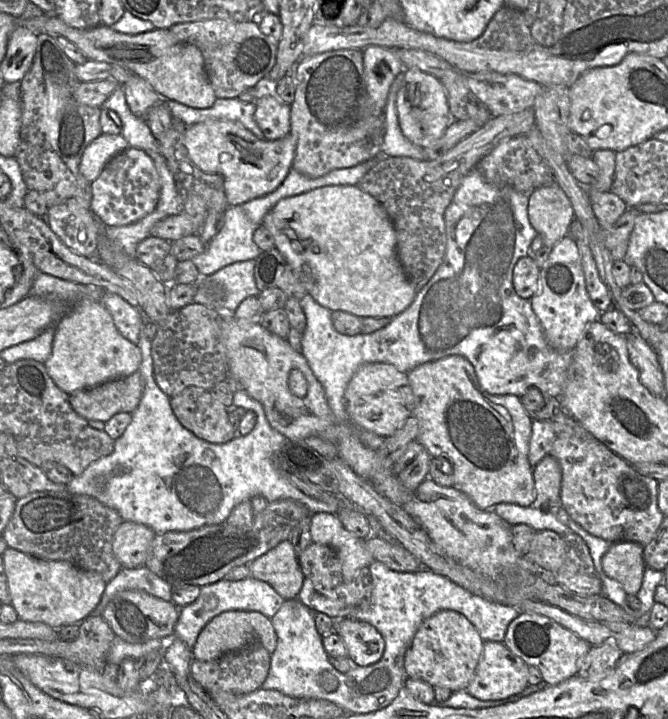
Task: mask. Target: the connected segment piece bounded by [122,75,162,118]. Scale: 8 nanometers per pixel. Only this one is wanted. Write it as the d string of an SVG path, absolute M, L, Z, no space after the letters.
M133 75L122 86L131 112L138 117L145 118L148 111L162 100L152 86L137 75Z

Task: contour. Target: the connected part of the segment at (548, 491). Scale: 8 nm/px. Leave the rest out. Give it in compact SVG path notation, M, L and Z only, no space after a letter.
M548 455L537 463L533 467L533 479L536 499L531 506L541 508L541 504L561 505L562 470L556 458Z

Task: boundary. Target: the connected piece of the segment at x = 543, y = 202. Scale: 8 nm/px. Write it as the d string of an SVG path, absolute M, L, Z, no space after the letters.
M557 184L533 190L527 209L530 224L548 248L568 235L575 218L569 199Z

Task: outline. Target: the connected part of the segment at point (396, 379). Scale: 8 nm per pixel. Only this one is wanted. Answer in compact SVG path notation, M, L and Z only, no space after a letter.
M386 363L363 364L353 375L345 390L346 411L354 427L381 437L391 436L413 416L414 395L407 373Z

